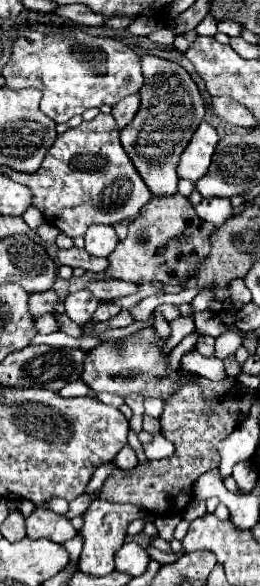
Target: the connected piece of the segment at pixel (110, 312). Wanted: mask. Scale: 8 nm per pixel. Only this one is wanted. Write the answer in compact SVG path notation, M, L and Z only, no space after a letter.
M100 303L100 305L98 305L98 309L96 309L96 313L94 313L94 321L96 321L96 323L108 321L110 317L118 315L120 311L122 311L122 309L120 309L118 305L110 305L110 303Z

